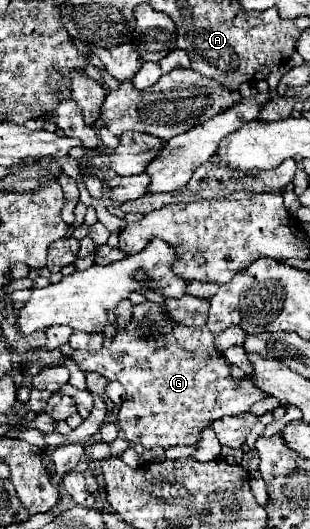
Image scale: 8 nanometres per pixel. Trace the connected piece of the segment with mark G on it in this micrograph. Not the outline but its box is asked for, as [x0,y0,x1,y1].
[16,302,268,448]

